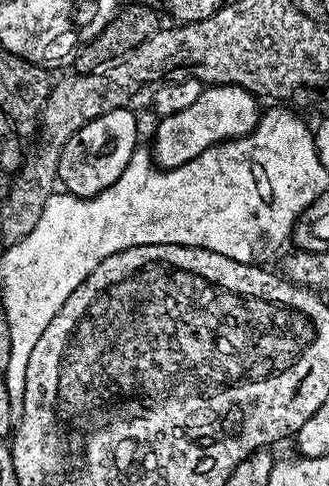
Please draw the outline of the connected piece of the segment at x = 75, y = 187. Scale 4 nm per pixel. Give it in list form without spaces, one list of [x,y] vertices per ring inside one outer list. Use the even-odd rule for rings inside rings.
[[[113,110],[96,116],[80,132],[76,132],[64,144],[58,158],[58,176],[61,185],[77,197],[91,198],[114,185],[114,181],[125,172],[130,157],[139,149],[138,117],[133,110]]]

